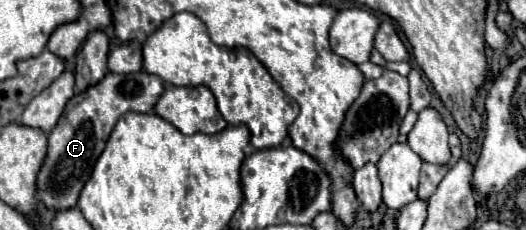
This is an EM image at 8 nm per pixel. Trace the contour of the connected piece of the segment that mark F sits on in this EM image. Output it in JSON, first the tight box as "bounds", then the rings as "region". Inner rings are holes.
{"bounds":[37,71,165,213],"region":[[[145,71],[117,75],[107,73],[103,81],[89,87],[85,93],[75,95],[61,115],[59,123],[53,127],[47,139],[47,155],[37,175],[37,199],[45,205],[45,209],[59,213],[65,209],[73,209],[79,201],[79,193],[87,179],[91,177],[93,165],[105,149],[109,133],[113,131],[117,119],[127,111],[151,113],[155,109],[155,101],[161,97],[165,85],[157,75],[149,75]]]}

